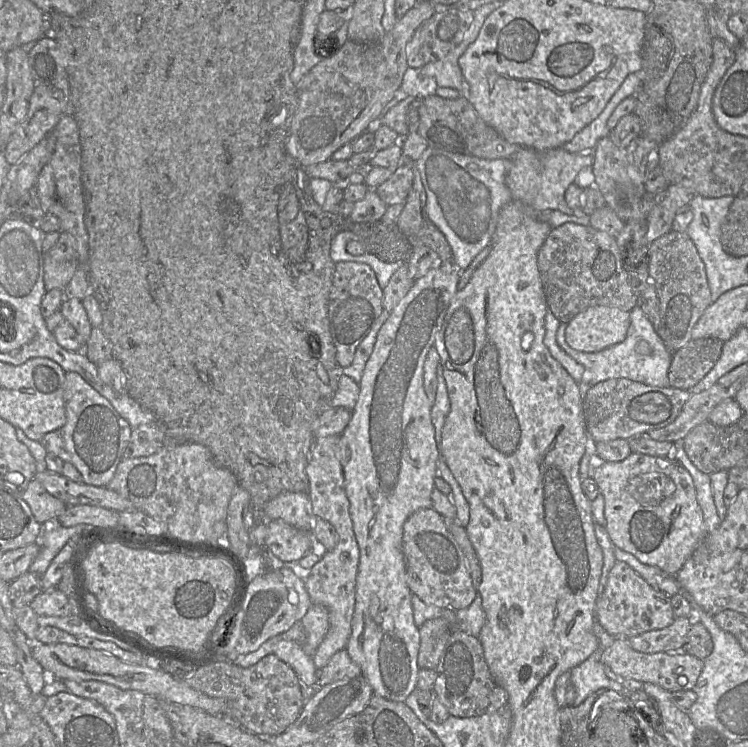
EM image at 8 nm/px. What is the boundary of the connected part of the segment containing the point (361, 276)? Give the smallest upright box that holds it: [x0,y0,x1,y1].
[328,261,383,368]

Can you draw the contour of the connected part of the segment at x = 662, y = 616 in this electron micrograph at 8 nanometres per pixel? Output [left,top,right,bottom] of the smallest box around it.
[595,561,675,639]

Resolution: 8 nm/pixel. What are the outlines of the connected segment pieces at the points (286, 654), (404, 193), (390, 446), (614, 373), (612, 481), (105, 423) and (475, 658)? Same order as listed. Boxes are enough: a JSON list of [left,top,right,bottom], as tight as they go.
[[274,640,319,686],[375,162,414,206],[336,261,460,702],[556,305,673,387],[592,453,708,576],[40,372,134,487],[432,629,508,718]]

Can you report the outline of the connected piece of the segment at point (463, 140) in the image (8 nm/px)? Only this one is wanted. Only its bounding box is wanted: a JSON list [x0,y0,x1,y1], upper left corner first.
[417,94,525,160]

